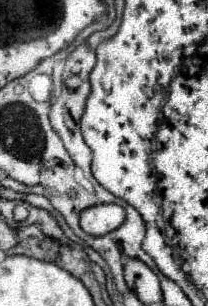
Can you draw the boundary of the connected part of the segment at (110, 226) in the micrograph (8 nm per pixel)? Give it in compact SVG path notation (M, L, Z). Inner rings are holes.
M95 205L81 213L81 229L101 237L115 231L125 221L125 209L119 205Z

